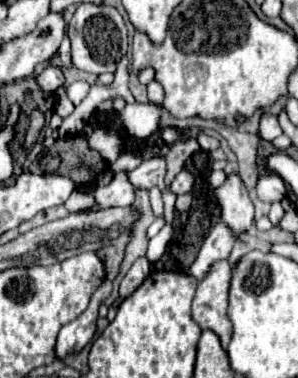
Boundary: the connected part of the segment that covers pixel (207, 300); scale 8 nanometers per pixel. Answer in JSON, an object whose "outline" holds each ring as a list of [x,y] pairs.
{"outline":[[[217,260],[199,282],[193,300],[193,320],[201,326],[201,330],[213,330],[221,338],[223,348],[227,348],[231,332],[231,324],[227,318],[231,274],[233,272],[229,262]]]}

